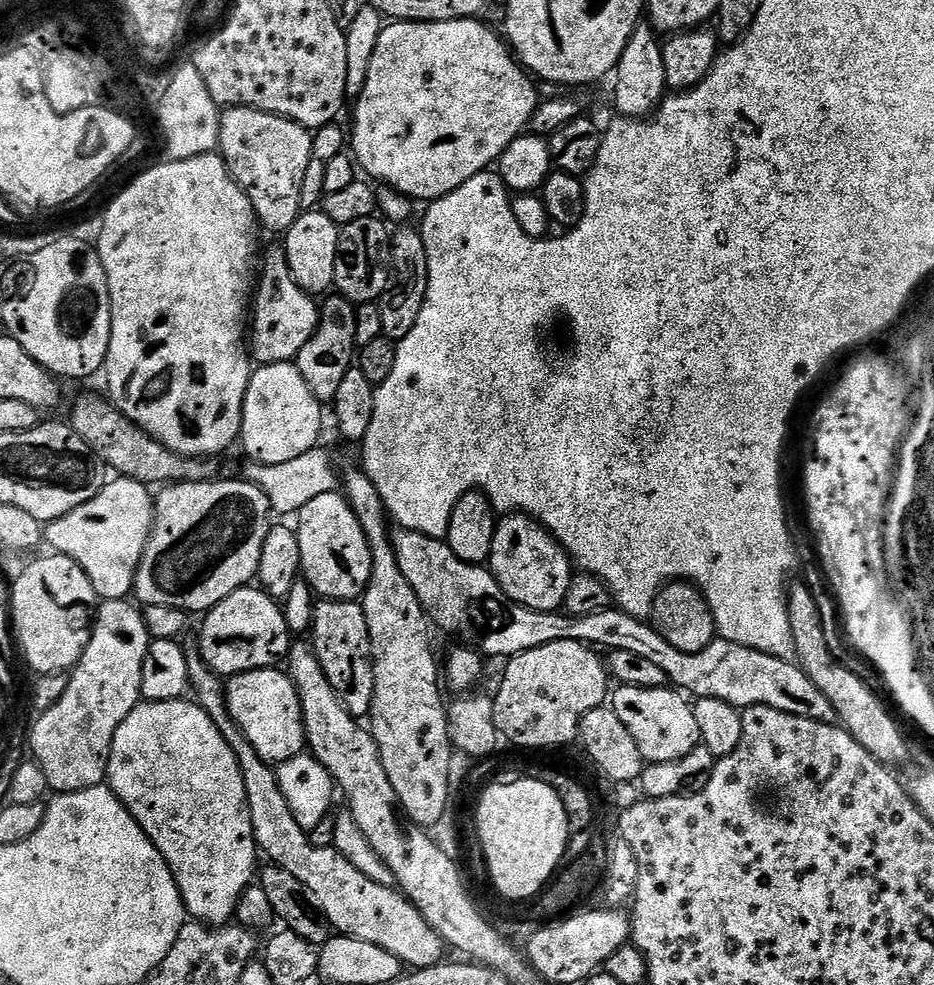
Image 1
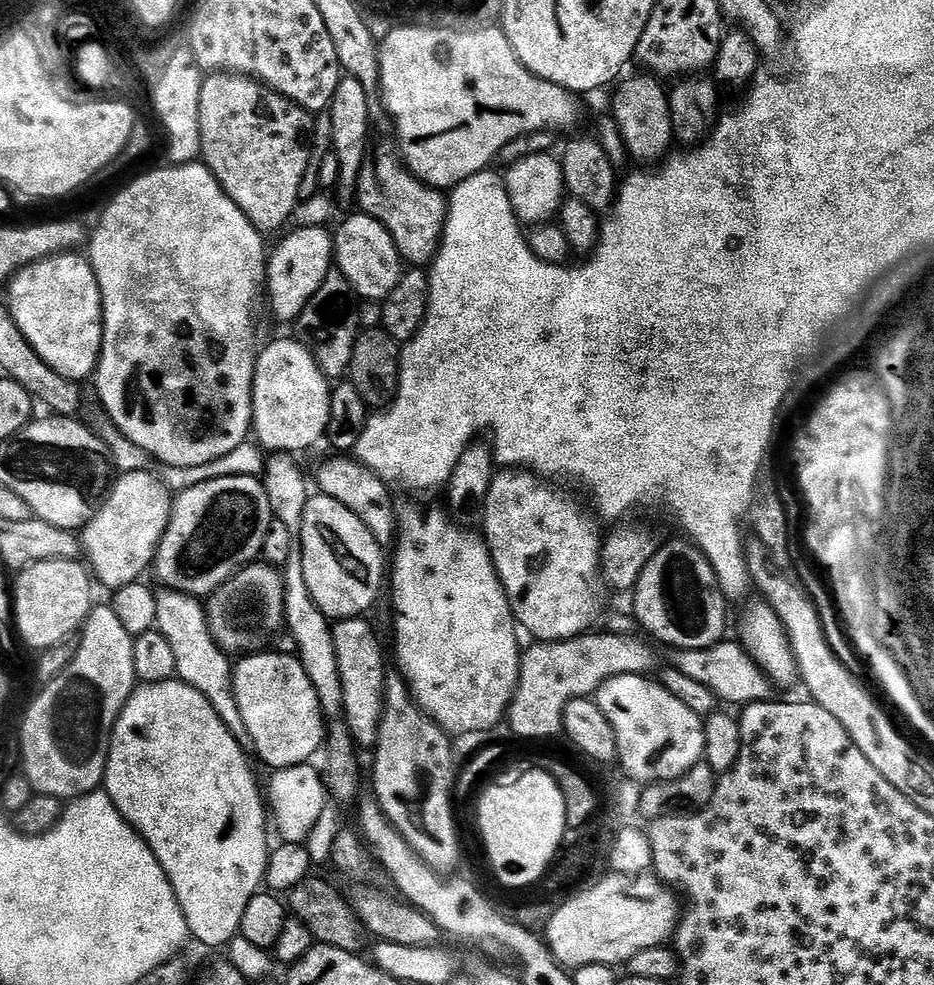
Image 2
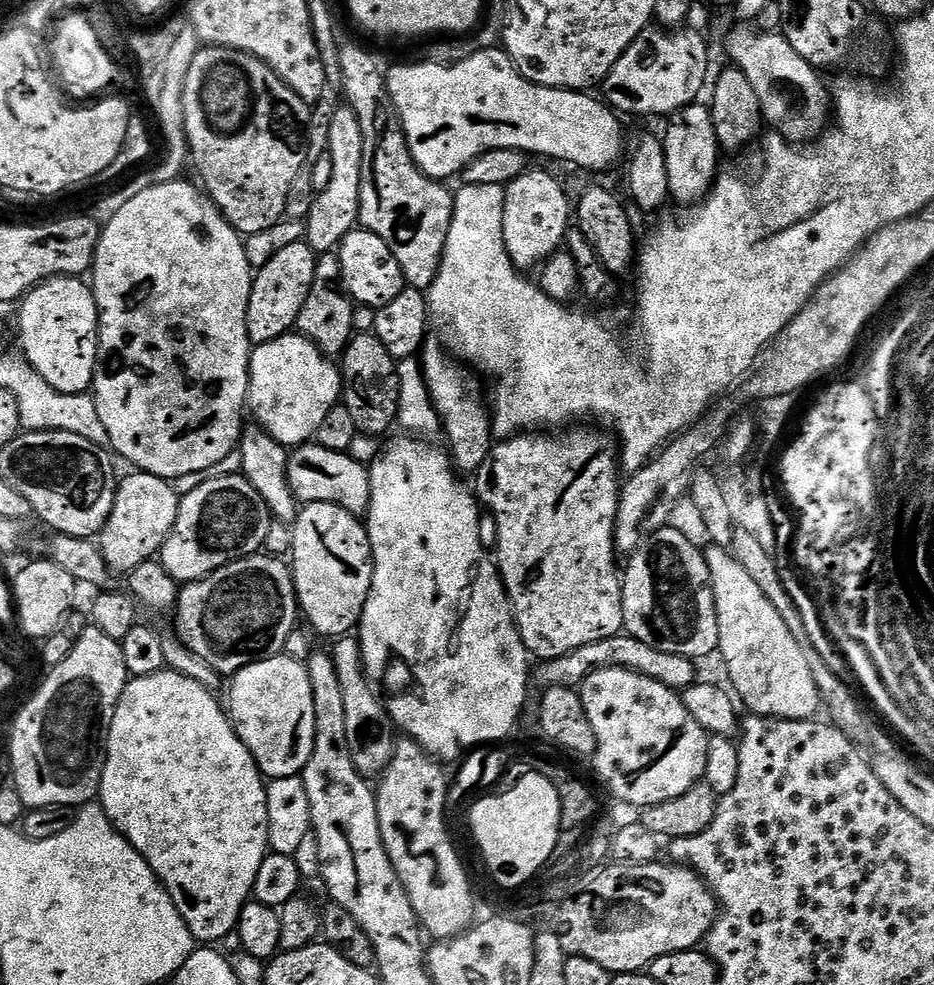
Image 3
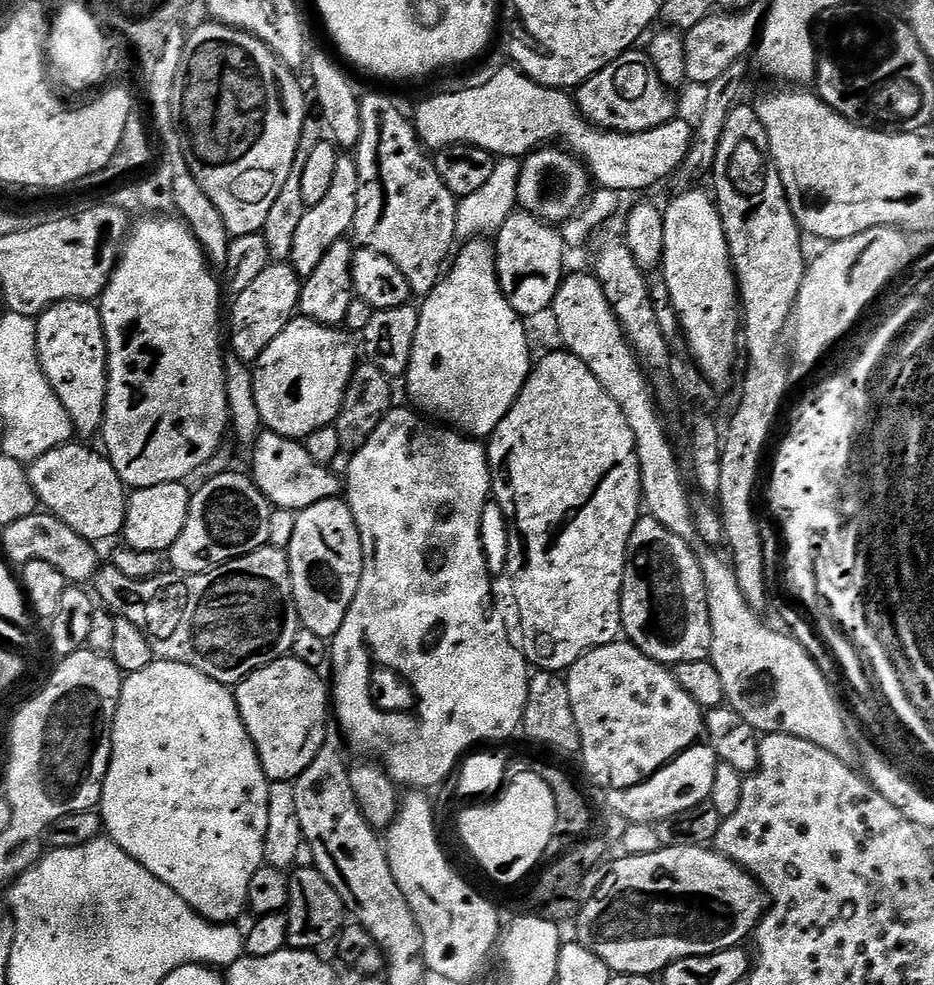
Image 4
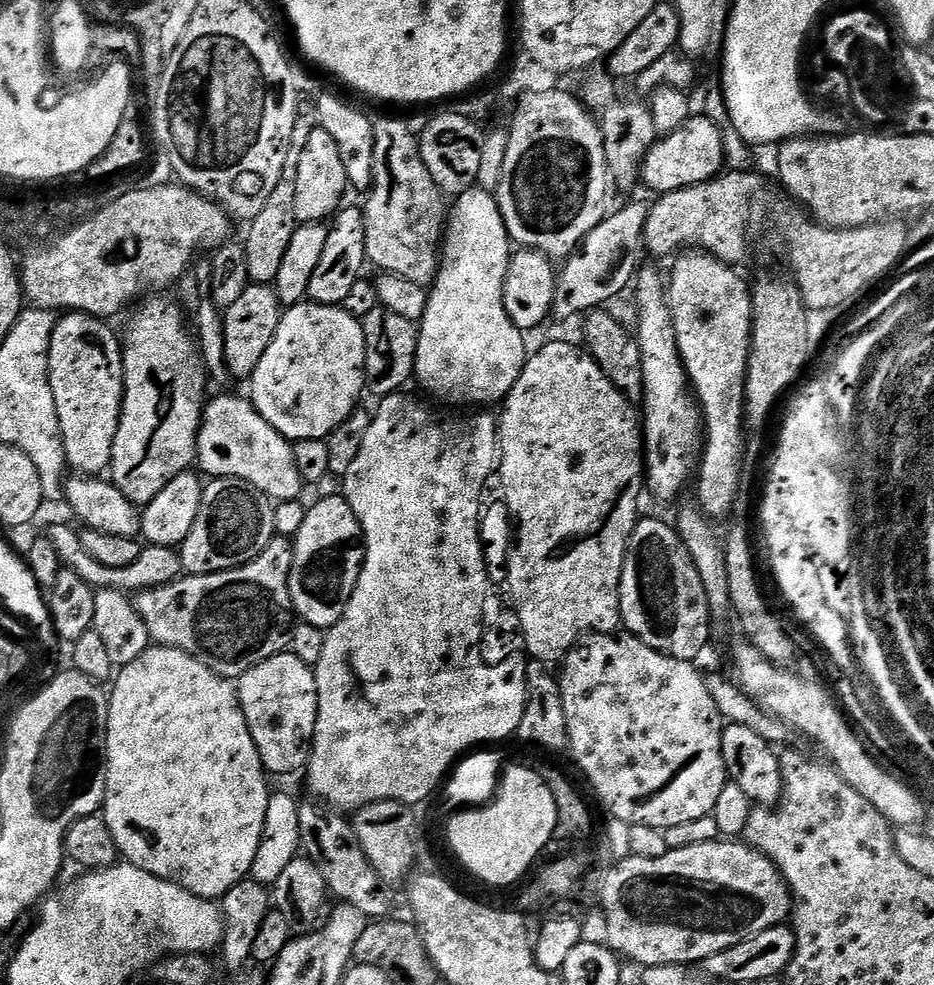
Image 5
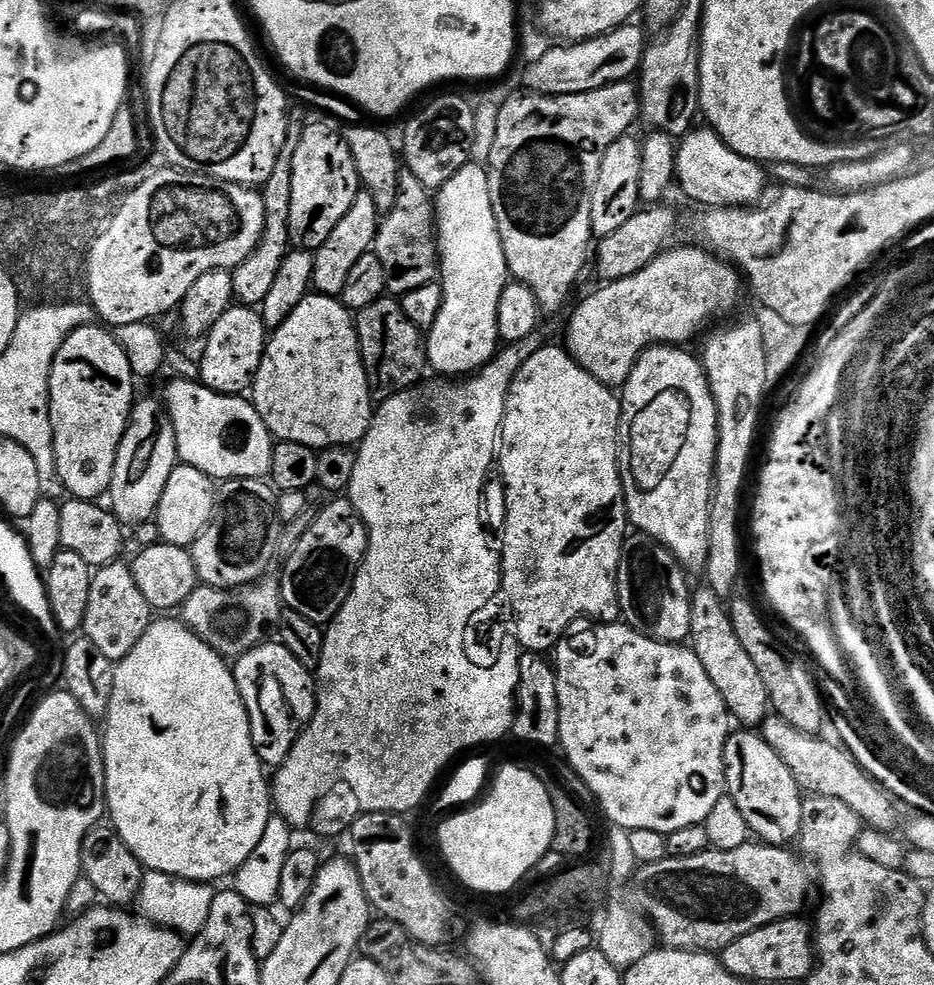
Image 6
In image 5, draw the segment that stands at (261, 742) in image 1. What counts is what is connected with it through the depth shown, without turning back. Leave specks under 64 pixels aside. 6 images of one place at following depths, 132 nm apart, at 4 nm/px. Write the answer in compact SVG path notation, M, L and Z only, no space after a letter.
M290 650L280 652L274 658L266 658L266 662L255 664L245 676L239 677L238 695L248 729L254 738L254 746L258 750L260 761L264 763L265 773L275 777L274 775L288 776L299 768L301 771L308 763L314 726L318 722L318 686L315 671Z

